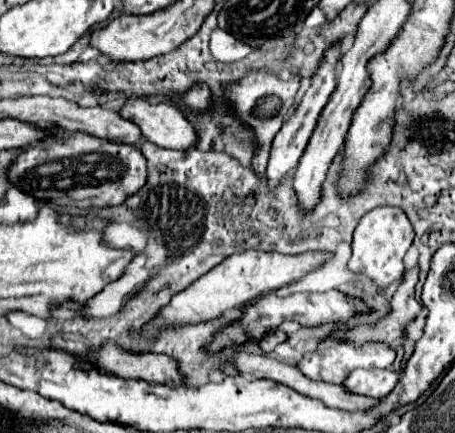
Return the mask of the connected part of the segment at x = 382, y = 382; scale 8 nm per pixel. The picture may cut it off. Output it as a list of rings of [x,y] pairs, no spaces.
[[[356,369],[348,375],[344,387],[352,393],[360,393],[372,399],[382,399],[394,389],[398,379],[400,375],[392,369]]]

